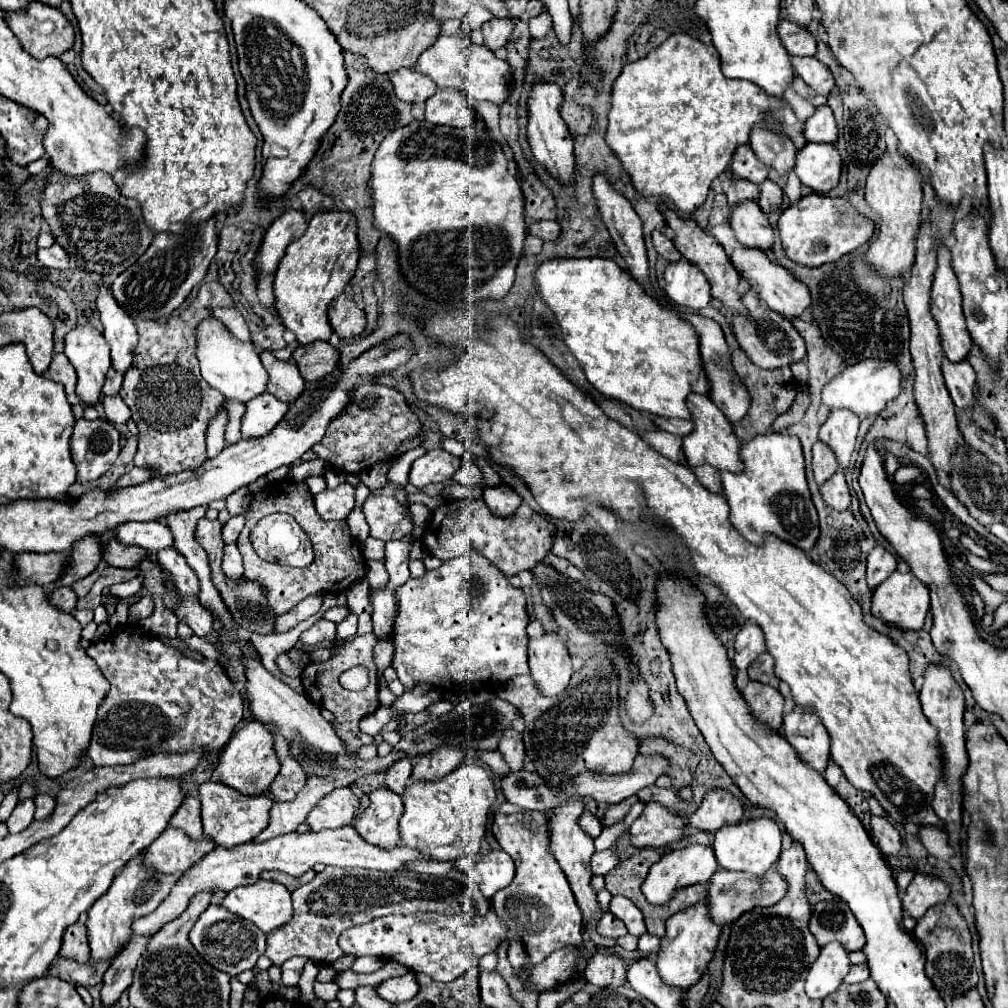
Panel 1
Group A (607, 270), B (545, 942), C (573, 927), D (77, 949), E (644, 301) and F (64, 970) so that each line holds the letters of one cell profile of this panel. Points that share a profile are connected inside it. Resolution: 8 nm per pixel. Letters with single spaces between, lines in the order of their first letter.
A E
B C
D
F

